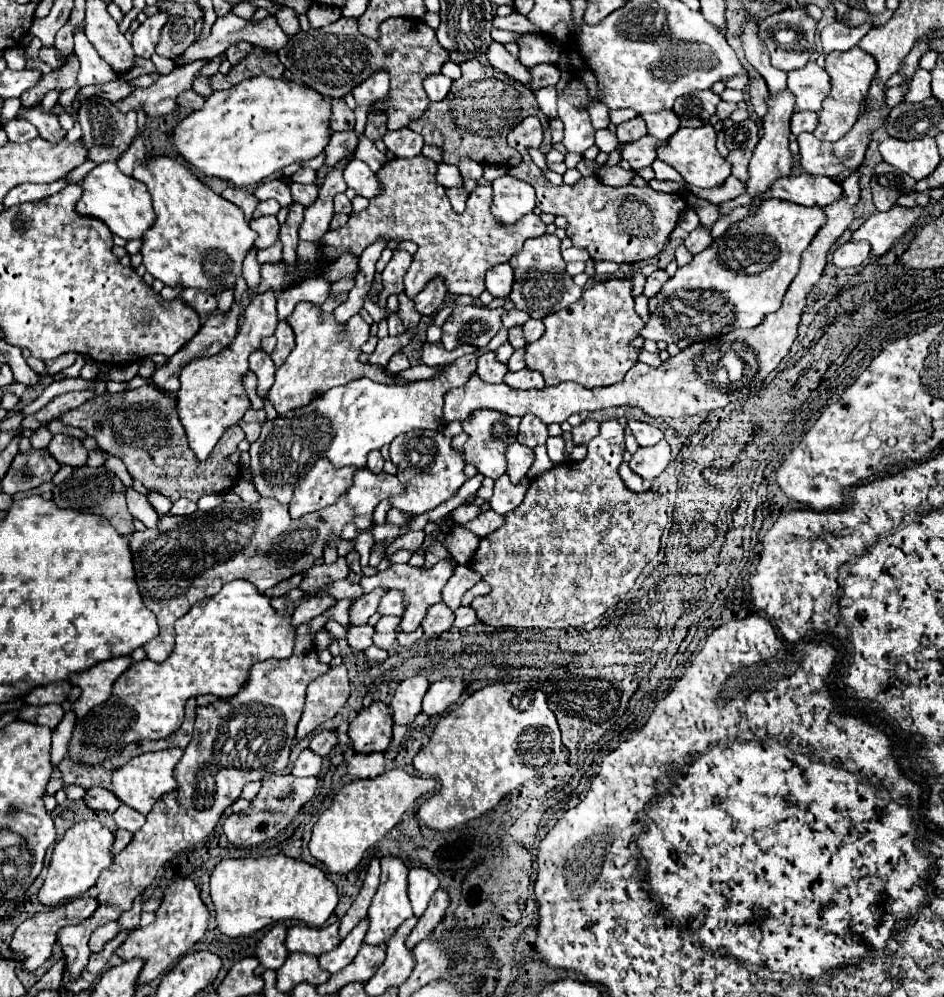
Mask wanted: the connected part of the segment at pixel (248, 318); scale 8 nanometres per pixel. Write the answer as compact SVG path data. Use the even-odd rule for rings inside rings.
M261 292L251 296L251 304L245 308L245 324L239 328L235 340L221 350L217 356L197 358L189 362L181 372L181 388L177 392L177 414L185 428L189 448L195 452L199 460L205 460L219 438L227 432L231 424L239 424L243 414L247 412L249 398L243 390L241 376L249 370L247 358L253 350L261 346L265 336L271 336L277 326L275 312L275 292Z

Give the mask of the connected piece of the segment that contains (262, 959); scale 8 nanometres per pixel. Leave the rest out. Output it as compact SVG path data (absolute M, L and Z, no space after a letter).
M277 924L273 926L265 936L263 940L257 944L257 960L259 964L267 970L279 970L281 964L285 962L287 958L287 948L285 948L285 936L287 936L287 928L283 924Z

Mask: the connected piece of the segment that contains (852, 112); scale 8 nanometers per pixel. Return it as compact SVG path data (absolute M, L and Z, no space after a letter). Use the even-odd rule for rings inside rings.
M851 48L847 52L831 52L825 56L825 70L831 76L831 92L823 102L823 110L819 112L819 126L815 128L815 136L819 140L835 142L843 138L859 118L861 100L869 94L871 80L877 72L877 62L873 56L863 52L861 48Z

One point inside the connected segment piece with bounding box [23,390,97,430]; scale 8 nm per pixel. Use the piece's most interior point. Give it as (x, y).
(65, 402)

